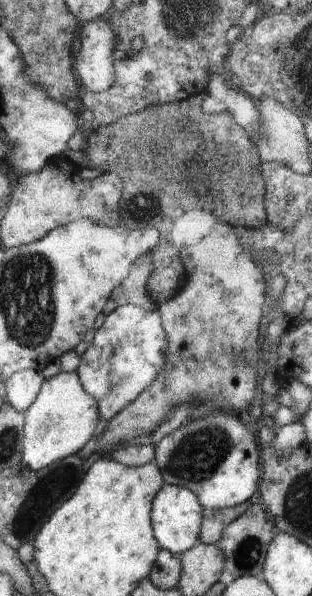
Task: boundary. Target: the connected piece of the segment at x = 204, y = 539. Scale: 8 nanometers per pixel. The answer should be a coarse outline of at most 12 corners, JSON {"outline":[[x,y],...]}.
{"outline":[[206,508],[199,542],[220,544],[226,526],[249,508]]}

